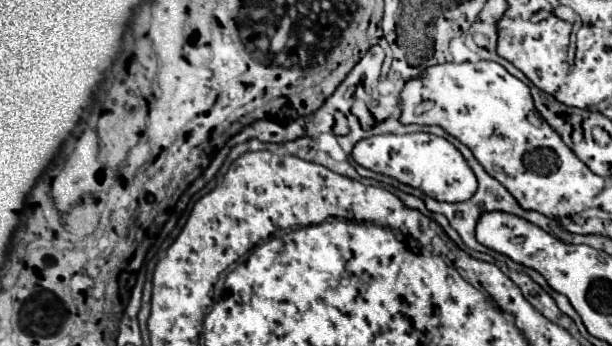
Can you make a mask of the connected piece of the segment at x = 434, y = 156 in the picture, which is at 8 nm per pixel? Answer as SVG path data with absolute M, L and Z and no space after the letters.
M408 133L408 135L374 135L356 143L352 157L362 167L388 175L400 183L422 189L426 195L438 201L466 201L476 191L476 177L462 153L442 137L430 133Z

